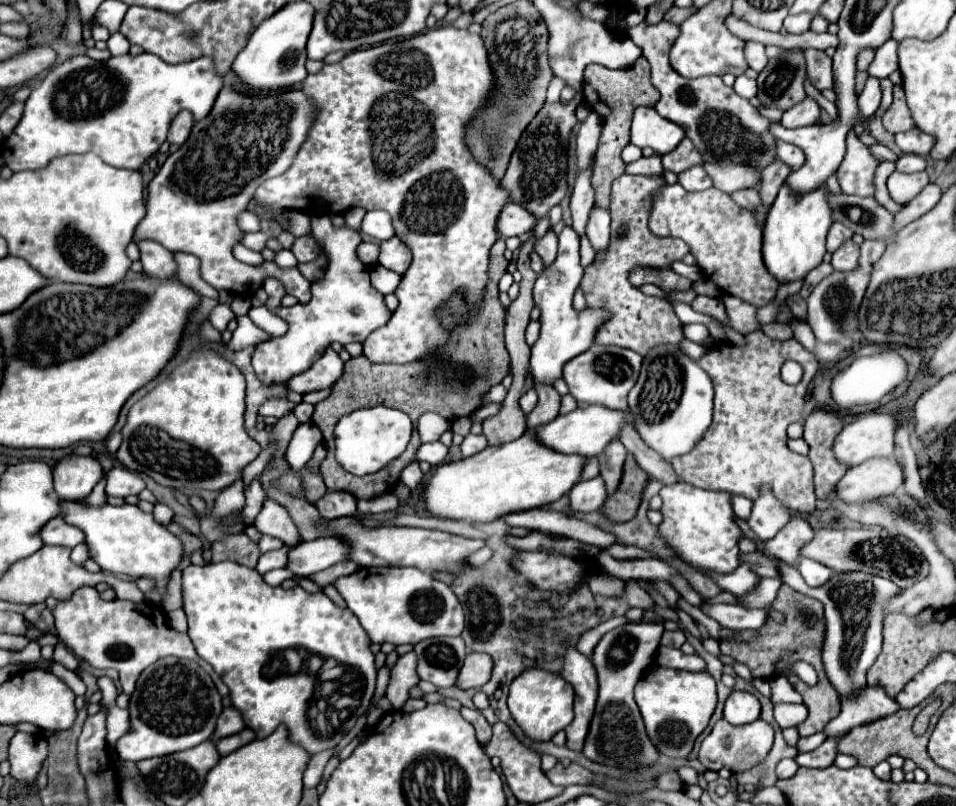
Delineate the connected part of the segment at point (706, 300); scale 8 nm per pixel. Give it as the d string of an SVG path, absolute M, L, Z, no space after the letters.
M696 296L694 302L692 302L692 308L696 312L702 312L702 314L708 314L708 316L714 316L716 320L720 320L724 326L730 326L728 324L728 316L726 316L726 310L724 310L724 304L720 298L710 298L710 296Z

